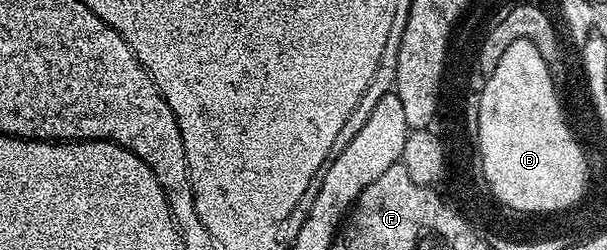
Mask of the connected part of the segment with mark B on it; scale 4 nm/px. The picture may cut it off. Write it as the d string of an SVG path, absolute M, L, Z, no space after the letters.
M512 40L512 44L504 48L504 56L500 56L500 64L496 64L484 84L482 95L482 154L486 154L486 174L490 174L494 190L498 190L506 202L526 206L526 210L566 206L566 202L574 202L574 198L582 194L582 154L578 154L578 145L570 142L570 134L566 134L566 126L562 126L558 106L563 99L550 74L553 74L552 68L532 40Z

